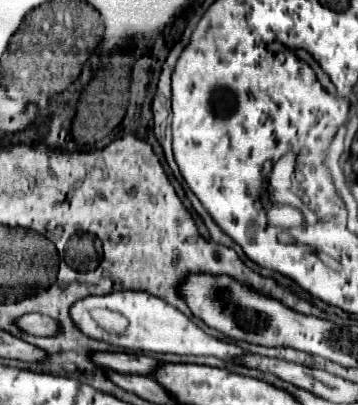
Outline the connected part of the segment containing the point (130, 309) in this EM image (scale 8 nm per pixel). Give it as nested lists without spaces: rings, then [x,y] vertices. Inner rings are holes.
[[[121,290],[121,292],[111,292],[111,294],[105,294],[105,296],[85,296],[77,302],[73,302],[73,306],[69,308],[69,314],[71,314],[73,324],[83,334],[87,334],[89,338],[103,340],[111,346],[119,346],[119,348],[135,350],[135,352],[161,352],[161,354],[171,352],[171,354],[179,354],[179,356],[217,356],[217,358],[223,358],[223,360],[243,354],[243,350],[239,346],[221,342],[213,336],[207,336],[199,326],[195,326],[177,308],[169,306],[161,298],[151,296],[147,292]],[[95,308],[105,308],[105,310],[113,310],[113,312],[123,314],[129,322],[127,328],[121,334],[113,334],[113,332],[103,330],[91,316],[91,312]]]

